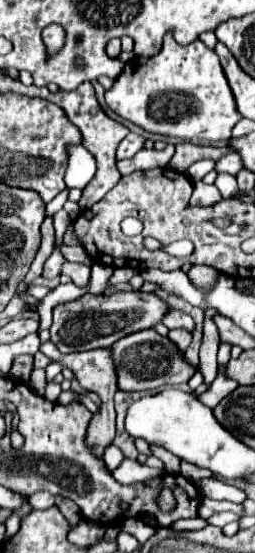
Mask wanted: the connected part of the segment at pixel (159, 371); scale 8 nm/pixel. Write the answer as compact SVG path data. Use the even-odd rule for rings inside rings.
M145 329L131 333L117 343L109 347L115 371L117 371L117 385L121 391L127 393L143 393L143 391L153 391L163 385L177 385L177 383L187 383L193 377L193 367L189 367L183 361L183 355L179 349L167 339L161 337L155 329Z

